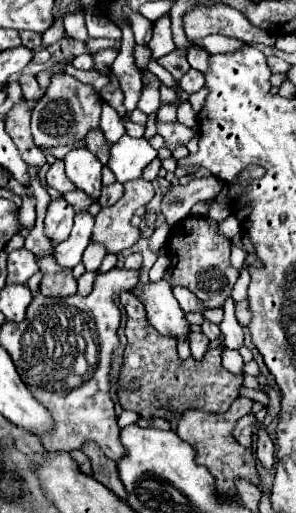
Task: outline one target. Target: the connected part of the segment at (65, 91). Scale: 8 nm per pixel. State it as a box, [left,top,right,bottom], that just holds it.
[31,74,101,148]

